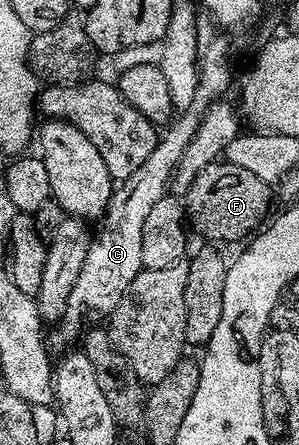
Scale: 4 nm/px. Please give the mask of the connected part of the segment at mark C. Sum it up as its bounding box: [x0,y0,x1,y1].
[52,36,232,346]

